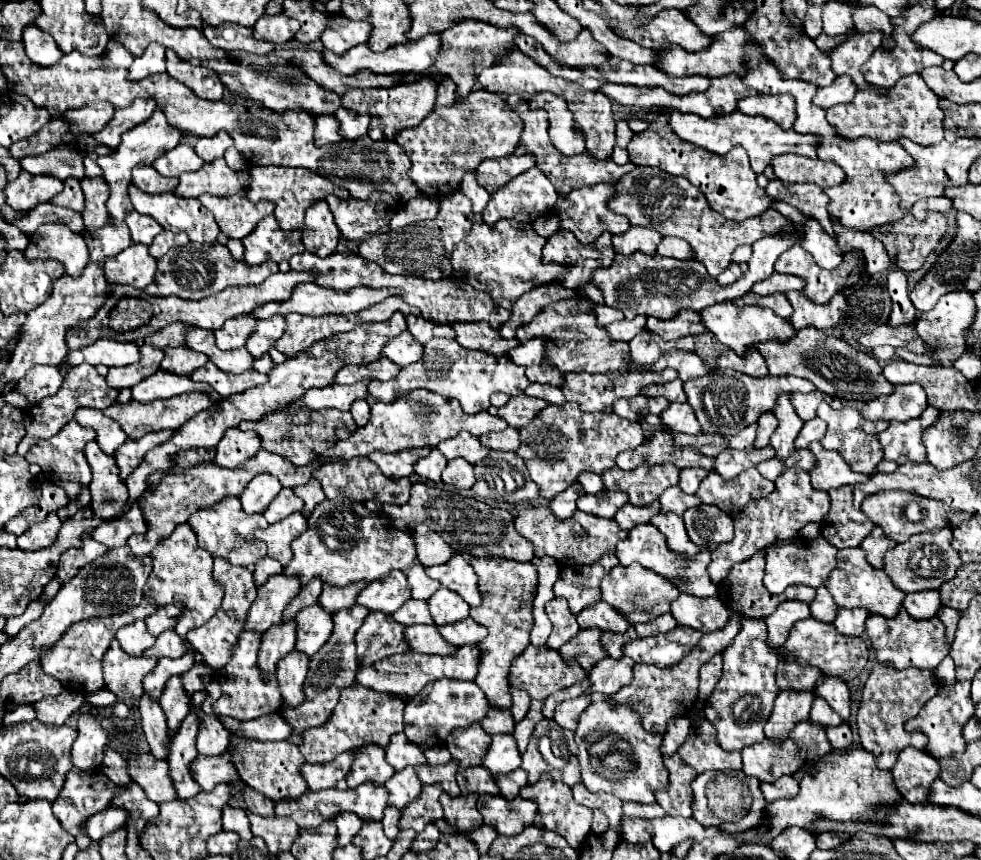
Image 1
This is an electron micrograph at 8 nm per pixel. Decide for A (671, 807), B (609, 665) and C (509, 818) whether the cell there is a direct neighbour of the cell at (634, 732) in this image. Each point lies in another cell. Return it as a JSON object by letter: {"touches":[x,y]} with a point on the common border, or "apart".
{"A":{"touches":[668,780]},"B":{"touches":[600,694]},"C":"apart"}

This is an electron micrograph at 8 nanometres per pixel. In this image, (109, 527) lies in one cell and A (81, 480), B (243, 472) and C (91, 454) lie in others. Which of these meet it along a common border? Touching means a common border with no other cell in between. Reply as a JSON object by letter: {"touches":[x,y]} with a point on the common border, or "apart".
{"A":"apart","B":{"touches":[145,518]},"C":{"touches":[117,515]}}

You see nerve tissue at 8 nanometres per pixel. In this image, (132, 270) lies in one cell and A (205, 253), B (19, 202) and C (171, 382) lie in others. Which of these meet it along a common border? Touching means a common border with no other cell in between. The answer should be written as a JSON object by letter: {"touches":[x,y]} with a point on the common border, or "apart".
{"A":{"touches":[154,275]},"B":"apart","C":"apart"}

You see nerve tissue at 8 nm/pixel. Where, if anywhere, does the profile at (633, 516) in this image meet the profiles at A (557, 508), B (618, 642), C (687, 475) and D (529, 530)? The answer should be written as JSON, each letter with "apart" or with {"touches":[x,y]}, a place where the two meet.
{"A":"apart","B":"apart","C":"apart","D":{"touches":[619,525]}}

